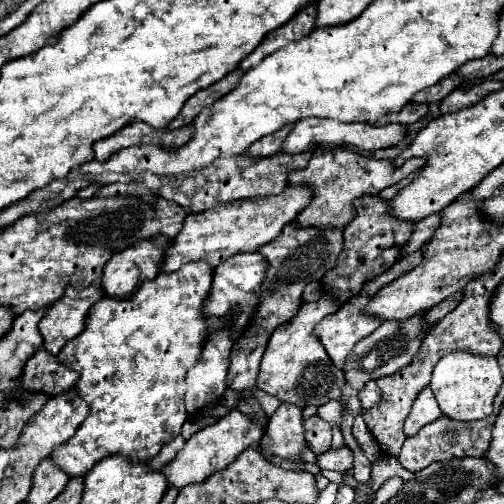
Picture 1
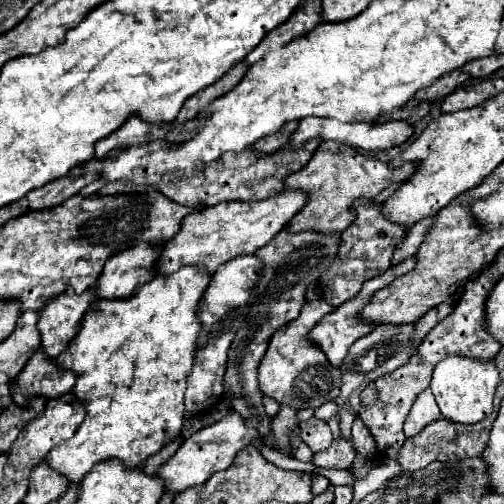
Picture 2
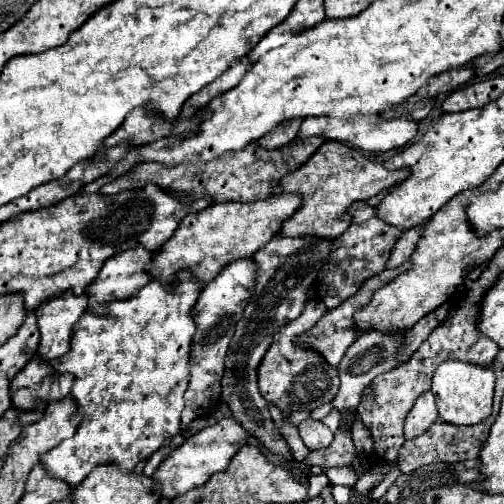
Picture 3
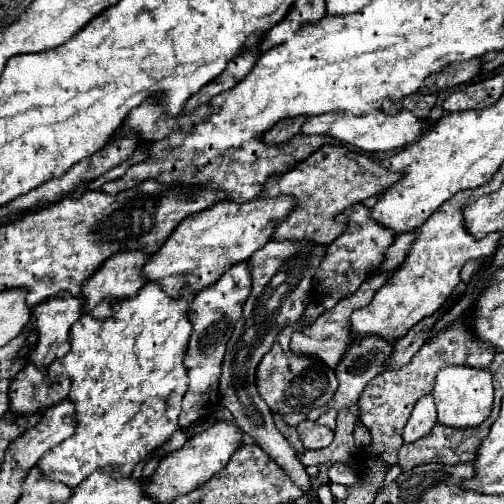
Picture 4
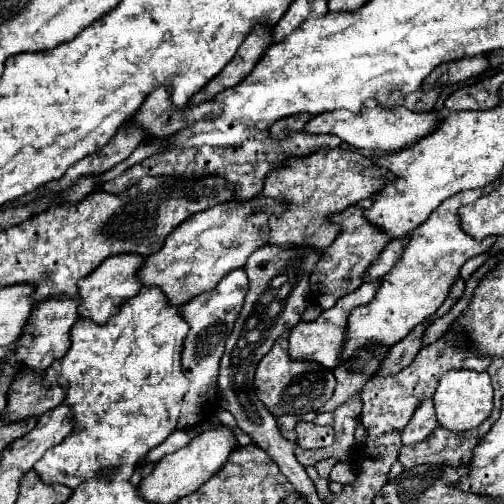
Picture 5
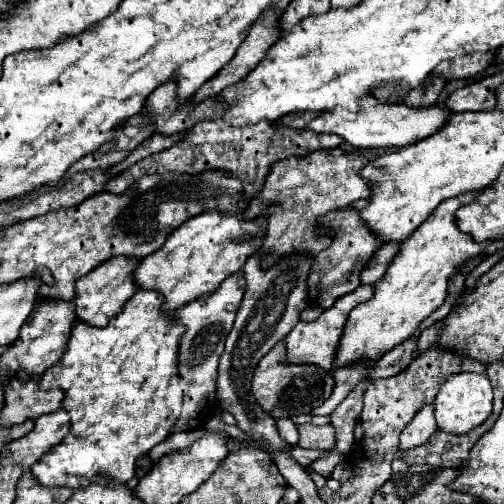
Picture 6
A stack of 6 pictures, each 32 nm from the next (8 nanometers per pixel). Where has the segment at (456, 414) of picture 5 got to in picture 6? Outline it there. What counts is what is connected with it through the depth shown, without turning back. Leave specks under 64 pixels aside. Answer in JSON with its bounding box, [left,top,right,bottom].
[434,372,492,434]

